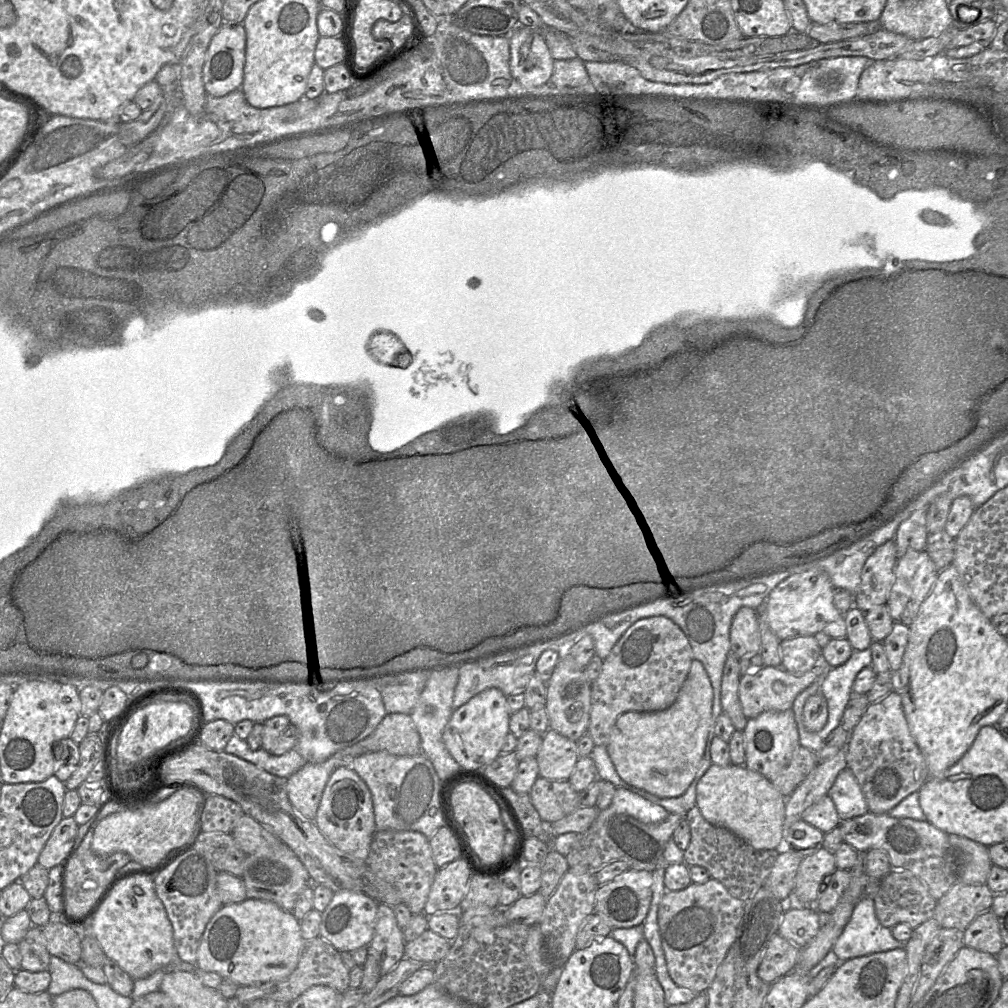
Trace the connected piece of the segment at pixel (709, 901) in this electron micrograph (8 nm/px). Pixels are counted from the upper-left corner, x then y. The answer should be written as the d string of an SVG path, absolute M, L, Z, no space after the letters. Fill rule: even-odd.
M712 878L706 883L691 882L683 890L664 893L658 908L658 925L667 970L676 985L697 994L705 993L736 940L744 903Z

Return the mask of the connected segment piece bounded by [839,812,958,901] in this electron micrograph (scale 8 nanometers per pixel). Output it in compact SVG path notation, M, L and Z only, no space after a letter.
M866 813L839 824L843 840L860 854L865 854L872 849L884 850L894 870L907 870L920 878L927 886L929 893L935 900L939 900L958 881L958 858L952 848L949 835L937 829L927 821L917 821L910 818L894 818L889 814Z

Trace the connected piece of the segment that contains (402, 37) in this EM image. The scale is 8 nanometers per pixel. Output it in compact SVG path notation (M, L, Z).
M403 15L397 22L380 20L372 28L372 35L375 39L391 42L391 51L394 50L394 55L399 55L407 48L413 34L414 23L406 15Z

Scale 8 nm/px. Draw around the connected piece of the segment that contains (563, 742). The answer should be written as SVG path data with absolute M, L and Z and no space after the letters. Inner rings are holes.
M548 729L535 756L539 776L557 781L569 781L579 760L577 742L555 730Z

